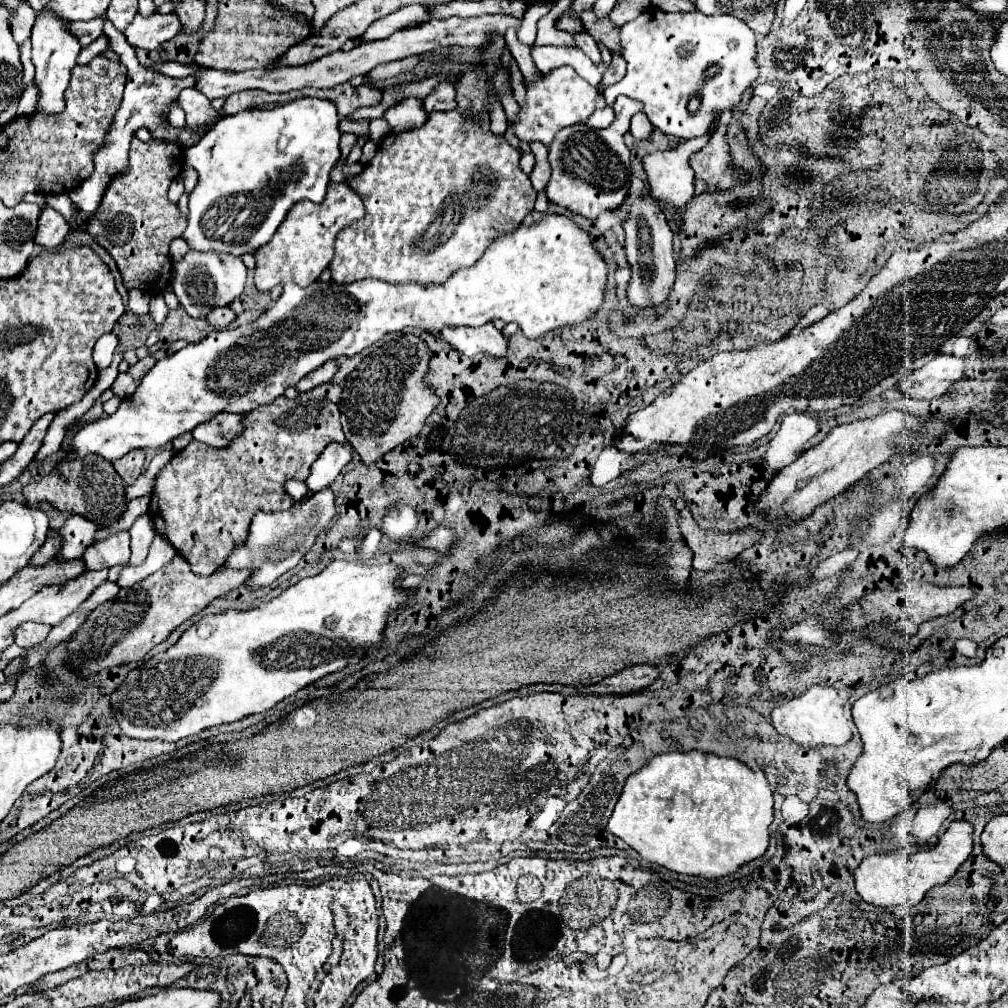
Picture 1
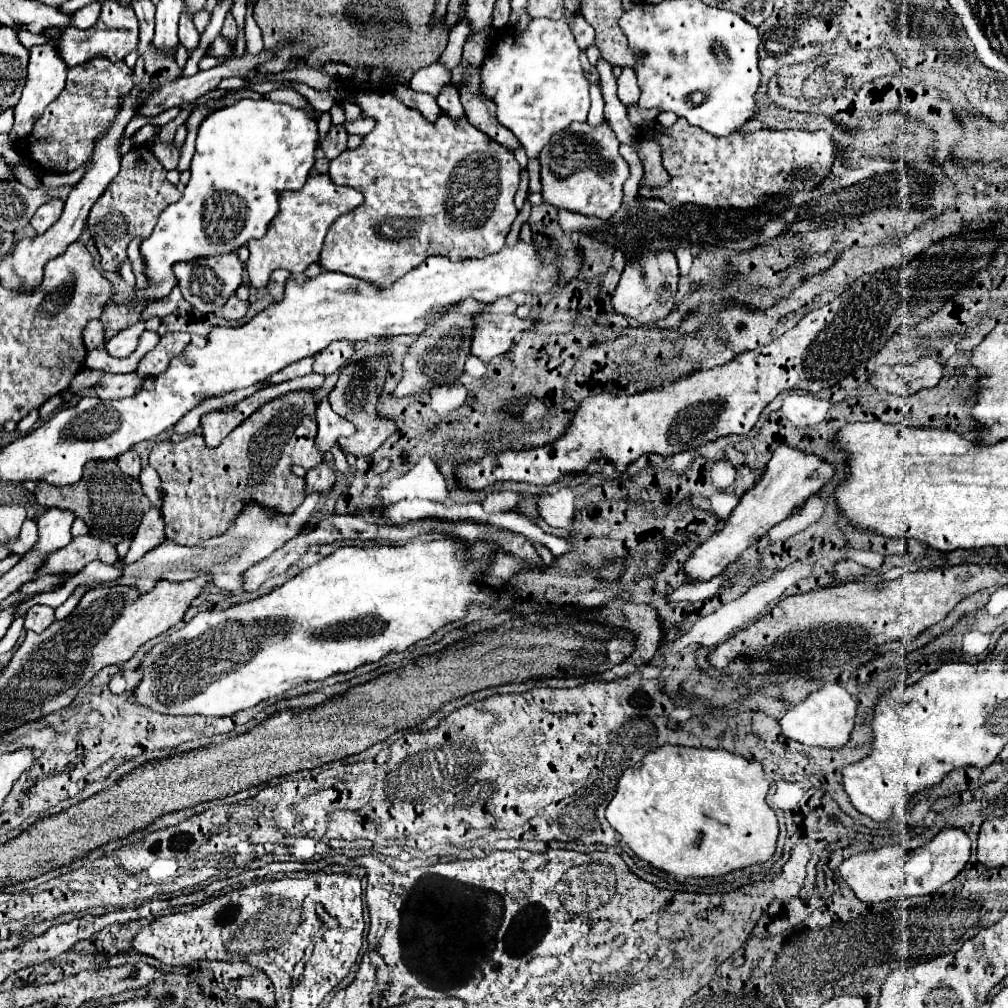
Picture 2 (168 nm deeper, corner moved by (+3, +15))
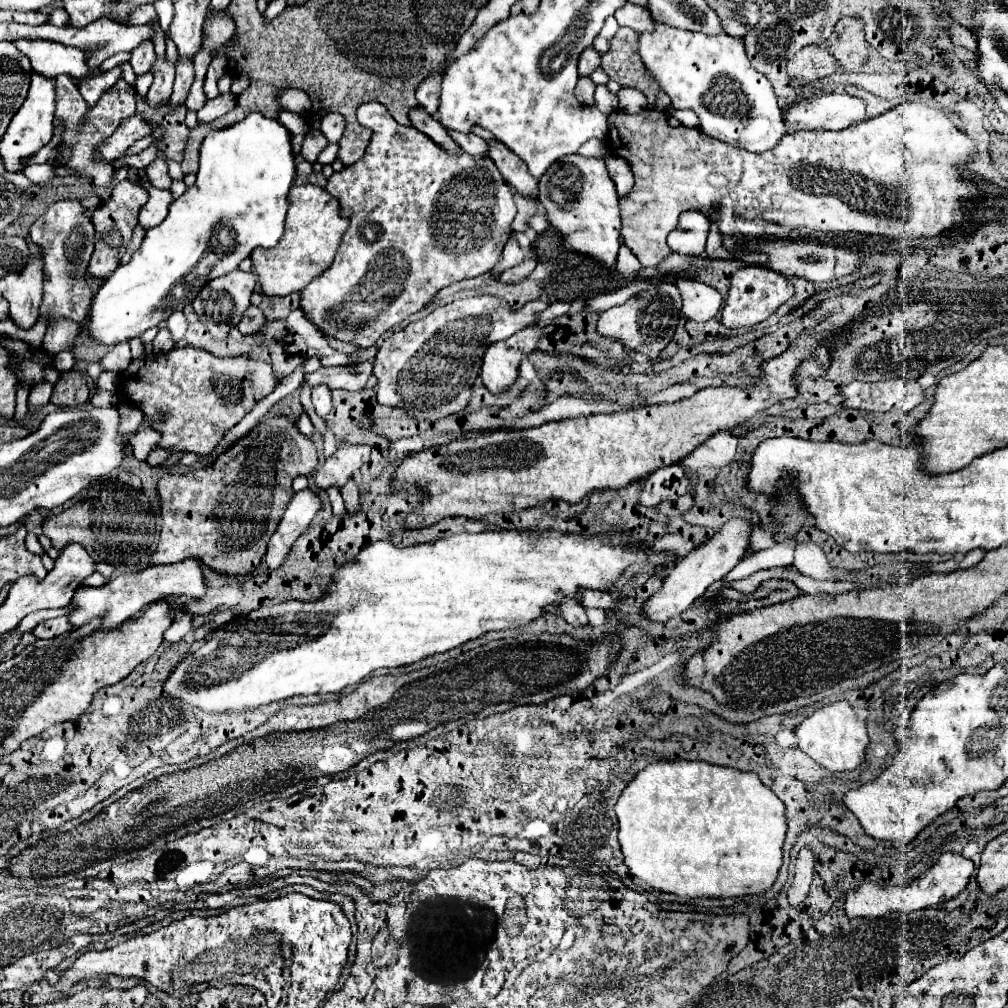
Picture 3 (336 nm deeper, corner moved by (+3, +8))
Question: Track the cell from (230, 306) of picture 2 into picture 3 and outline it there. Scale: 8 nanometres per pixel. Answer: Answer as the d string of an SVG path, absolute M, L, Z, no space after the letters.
M248 306L248 310L244 312L244 316L236 328L242 334L252 334L252 332L258 332L264 326L264 322L266 322L266 318L264 318L262 310L258 310L256 306Z

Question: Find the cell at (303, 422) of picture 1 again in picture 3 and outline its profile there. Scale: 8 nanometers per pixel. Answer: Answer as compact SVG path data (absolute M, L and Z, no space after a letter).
M266 416L258 426L254 426L244 438L236 440L224 456L208 468L190 470L186 474L162 474L158 480L158 492L162 496L162 532L156 552L150 558L150 564L168 564L168 562L182 562L188 556L200 558L206 566L232 574L232 576L246 576L264 558L266 544L270 534L276 530L280 516L284 514L288 500L292 498L292 480L298 474L312 474L316 470L318 456L312 440L300 434L294 420L288 416Z

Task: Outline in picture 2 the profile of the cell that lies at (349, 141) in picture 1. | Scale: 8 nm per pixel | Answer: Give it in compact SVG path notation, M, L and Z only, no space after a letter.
M330 127L328 135L324 137L320 147L322 147L324 155L332 161L346 149L346 141L348 141L348 135L346 135L344 127Z

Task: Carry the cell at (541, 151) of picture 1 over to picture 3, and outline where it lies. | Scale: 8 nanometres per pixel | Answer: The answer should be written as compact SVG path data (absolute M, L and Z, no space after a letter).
M526 258L518 266L504 270L500 274L500 282L520 282L520 280L524 280L534 270L534 266L536 266L536 260L534 258Z

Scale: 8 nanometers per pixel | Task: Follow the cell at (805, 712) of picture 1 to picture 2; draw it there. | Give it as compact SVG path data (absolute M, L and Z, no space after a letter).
M828 683L822 689L810 693L802 703L792 707L782 719L782 731L786 737L800 741L810 747L824 747L824 749L840 749L848 743L850 733L854 731L856 721L856 699L842 689L840 685Z

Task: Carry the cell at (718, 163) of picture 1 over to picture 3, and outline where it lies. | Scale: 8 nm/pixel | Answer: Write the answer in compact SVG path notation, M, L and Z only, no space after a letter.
M904 102L878 118L870 118L854 128L842 132L806 130L784 134L776 148L754 154L742 148L732 148L720 140L714 140L700 132L700 128L678 126L672 128L666 122L664 112L646 108L636 114L612 112L608 116L608 140L614 148L614 156L628 160L634 174L634 188L626 198L620 198L622 212L622 240L638 256L642 268L637 277L620 290L596 296L584 304L588 312L604 312L612 306L624 304L630 296L657 285L660 275L656 266L670 254L666 236L674 230L678 216L684 210L700 210L710 222L718 226L722 234L744 236L812 236L814 232L834 234L880 234L886 238L930 238L944 230L956 228L966 222L962 210L976 208L982 194L964 180L958 164L976 152L974 142L958 130L942 112L922 104Z

